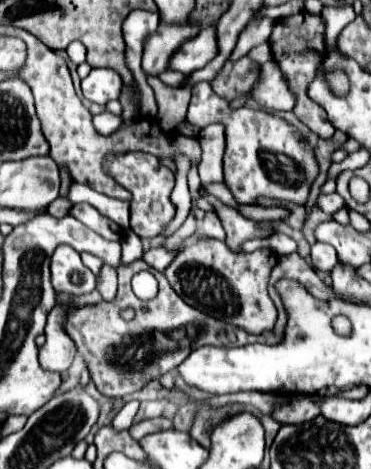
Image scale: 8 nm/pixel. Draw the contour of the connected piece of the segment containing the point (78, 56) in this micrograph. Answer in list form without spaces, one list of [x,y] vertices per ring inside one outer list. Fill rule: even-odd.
[[[71,43],[71,45],[67,47],[67,55],[69,55],[69,59],[71,59],[75,65],[81,65],[81,63],[85,63],[87,49],[85,49],[83,43]]]

